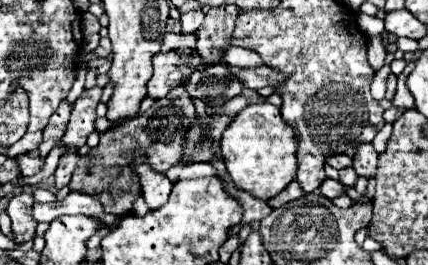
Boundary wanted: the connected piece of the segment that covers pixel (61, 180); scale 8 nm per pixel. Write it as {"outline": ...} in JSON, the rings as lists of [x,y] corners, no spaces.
{"outline":[[[64,153],[60,157],[60,163],[58,163],[58,169],[54,173],[54,185],[56,189],[62,189],[68,185],[70,177],[72,177],[72,171],[76,169],[76,163],[78,163],[80,155],[78,153]]]}

